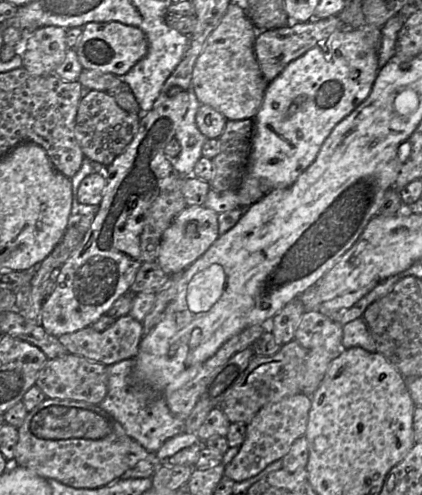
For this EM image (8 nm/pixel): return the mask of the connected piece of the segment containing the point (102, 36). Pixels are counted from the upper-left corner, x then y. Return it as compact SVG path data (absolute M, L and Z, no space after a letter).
M91 22L82 27L81 38L75 52L83 69L123 77L140 61L148 51L148 40L145 33L134 26L120 22Z

